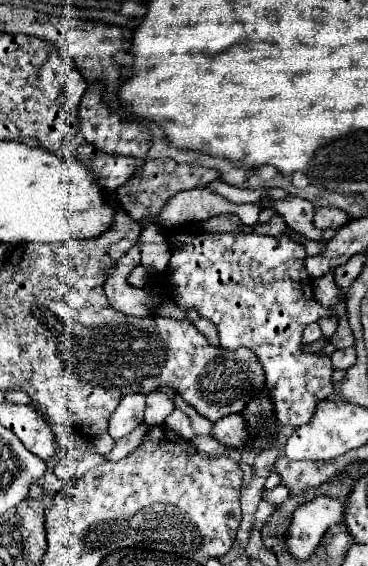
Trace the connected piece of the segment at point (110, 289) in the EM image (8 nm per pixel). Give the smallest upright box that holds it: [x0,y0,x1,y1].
[104,242,152,316]

